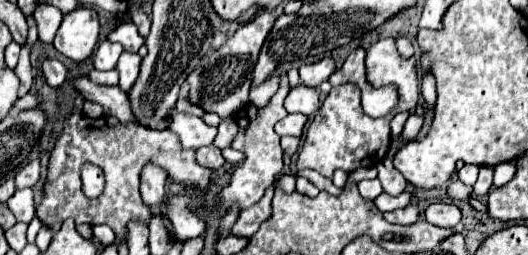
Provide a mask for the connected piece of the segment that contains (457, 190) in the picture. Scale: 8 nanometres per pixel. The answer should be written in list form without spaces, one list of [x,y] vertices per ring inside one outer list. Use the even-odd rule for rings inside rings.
[[[453,181],[453,183],[449,185],[449,189],[447,189],[447,197],[449,197],[451,201],[455,201],[455,199],[463,199],[463,197],[471,195],[471,191],[473,191],[473,187],[463,185],[461,181]]]

